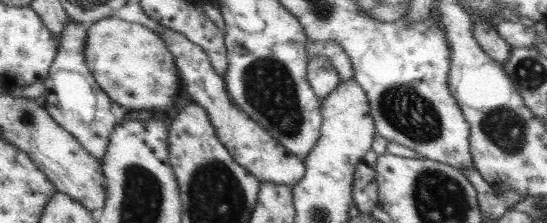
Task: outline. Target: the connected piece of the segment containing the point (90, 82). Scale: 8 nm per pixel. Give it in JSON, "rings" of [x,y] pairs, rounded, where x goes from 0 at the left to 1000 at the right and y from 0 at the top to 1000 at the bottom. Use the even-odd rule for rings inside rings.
{"rings":[[[126,81],[117,139],[112,148],[108,215],[90,309],[90,345],[80,386],[90,404],[79,444],[86,507],[121,587],[130,596],[170,709],[185,722],[192,700],[201,601],[216,547],[212,480],[203,444],[186,408],[165,327],[154,265],[154,206],[159,108]]]}

